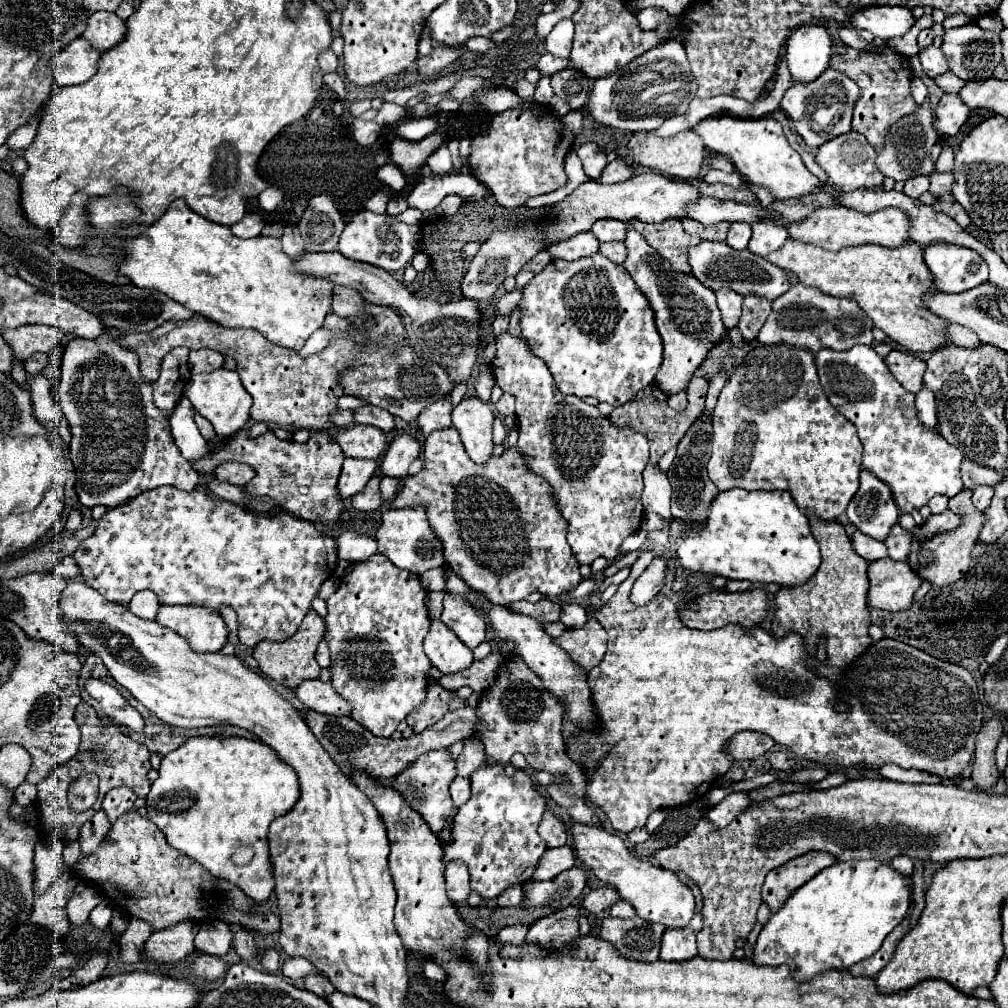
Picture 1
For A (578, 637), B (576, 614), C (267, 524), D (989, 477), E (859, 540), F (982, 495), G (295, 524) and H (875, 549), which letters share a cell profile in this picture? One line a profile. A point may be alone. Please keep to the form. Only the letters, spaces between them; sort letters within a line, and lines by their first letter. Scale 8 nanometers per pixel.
A
B
C G
D
E H
F

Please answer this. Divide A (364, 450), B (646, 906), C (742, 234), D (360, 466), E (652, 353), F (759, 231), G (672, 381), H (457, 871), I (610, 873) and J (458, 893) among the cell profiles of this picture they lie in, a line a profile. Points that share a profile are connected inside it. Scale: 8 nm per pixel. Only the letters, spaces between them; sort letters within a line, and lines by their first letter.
A
B I
C
D
E
F
G
H J

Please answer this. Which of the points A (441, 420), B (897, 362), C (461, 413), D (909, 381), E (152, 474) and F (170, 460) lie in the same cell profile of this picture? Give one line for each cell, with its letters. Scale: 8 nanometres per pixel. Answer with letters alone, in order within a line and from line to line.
A
B D
C
E F

